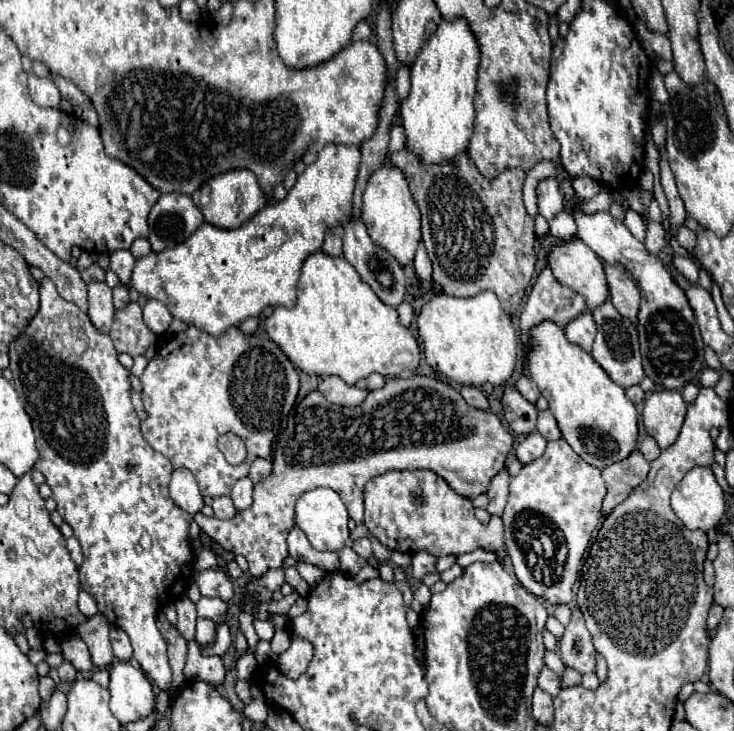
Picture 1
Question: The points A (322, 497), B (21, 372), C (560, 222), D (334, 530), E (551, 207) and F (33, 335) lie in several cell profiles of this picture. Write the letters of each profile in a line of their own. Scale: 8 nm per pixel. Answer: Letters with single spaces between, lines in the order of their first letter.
A D
B F
C
E

